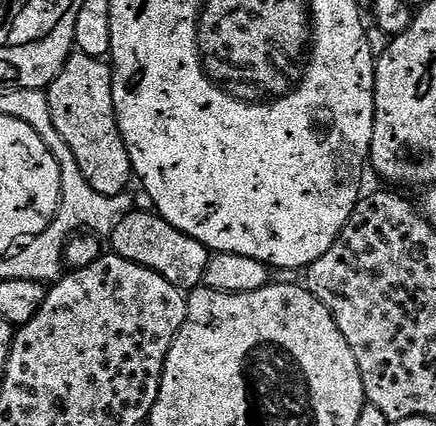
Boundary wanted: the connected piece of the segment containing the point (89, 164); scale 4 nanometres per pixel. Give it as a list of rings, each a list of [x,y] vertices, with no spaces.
[[[74,53],[69,56],[63,69],[55,77],[55,81],[49,84],[47,94],[51,105],[51,121],[55,121],[55,129],[59,129],[59,137],[67,141],[67,149],[75,153],[75,161],[79,161],[79,169],[91,185],[91,189],[95,189],[95,193],[104,195],[126,194],[130,190],[129,182],[134,182],[135,176],[131,157],[127,153],[127,145],[119,133],[119,121],[115,117],[112,66],[105,59]]]

